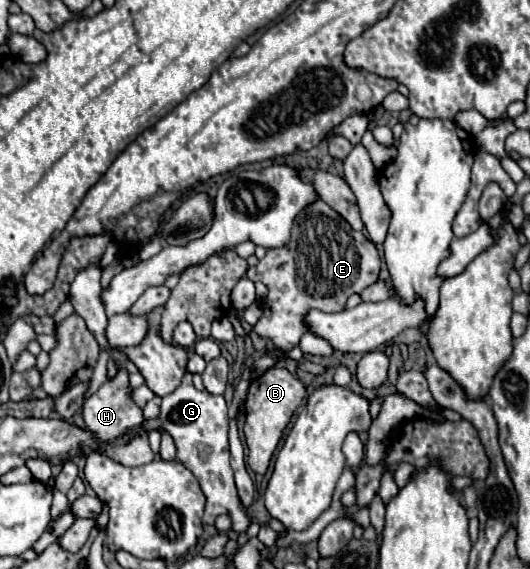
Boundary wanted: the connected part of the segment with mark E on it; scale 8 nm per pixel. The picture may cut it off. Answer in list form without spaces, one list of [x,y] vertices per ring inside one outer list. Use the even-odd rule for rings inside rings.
[[[325,201],[311,203],[301,211],[293,223],[291,241],[285,247],[269,249],[257,267],[249,267],[247,277],[259,279],[267,285],[269,297],[263,315],[253,327],[259,337],[267,337],[281,351],[299,345],[303,333],[309,331],[303,317],[309,309],[343,311],[353,293],[379,279],[379,251],[361,231],[355,231],[337,211]]]

